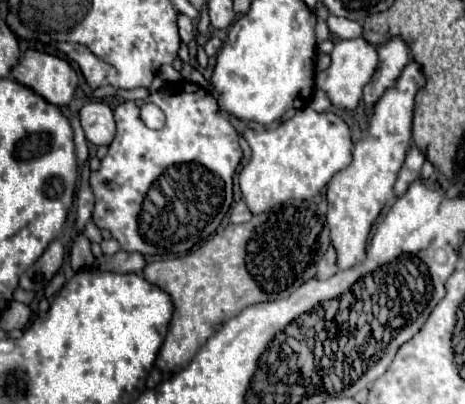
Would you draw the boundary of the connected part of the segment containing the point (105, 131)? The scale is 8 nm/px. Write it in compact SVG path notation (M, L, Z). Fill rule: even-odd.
M89 101L79 111L81 127L85 131L87 141L93 145L109 145L115 137L115 119L113 111L107 103L101 101Z

